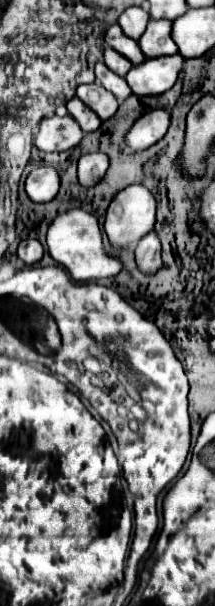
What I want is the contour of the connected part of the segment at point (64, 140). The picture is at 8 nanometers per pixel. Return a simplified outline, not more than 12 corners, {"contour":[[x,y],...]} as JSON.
{"contour":[[49,116],[39,124],[35,146],[63,152],[77,146],[77,120]]}

